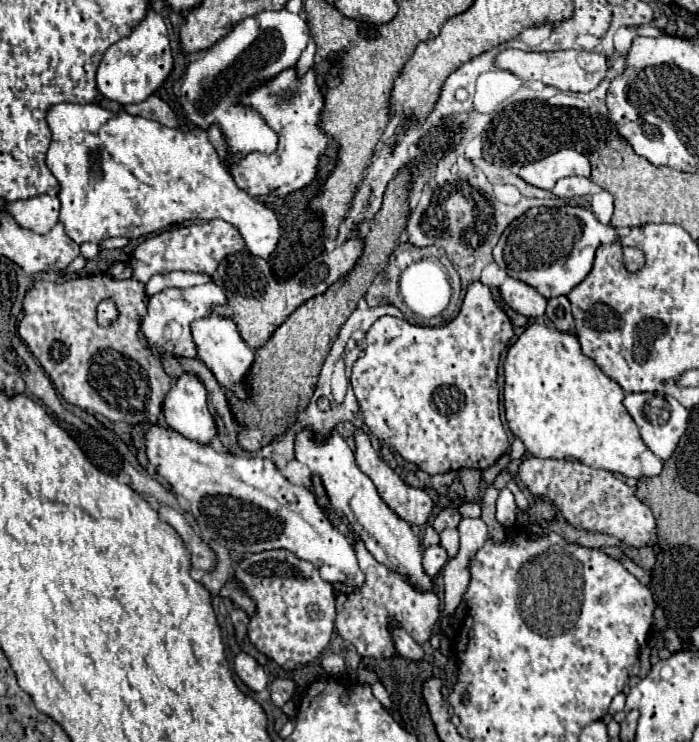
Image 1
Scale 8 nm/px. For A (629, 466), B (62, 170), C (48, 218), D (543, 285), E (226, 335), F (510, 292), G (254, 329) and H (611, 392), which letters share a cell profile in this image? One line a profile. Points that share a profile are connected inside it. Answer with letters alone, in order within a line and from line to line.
A H
B
C
D
E
F
G

